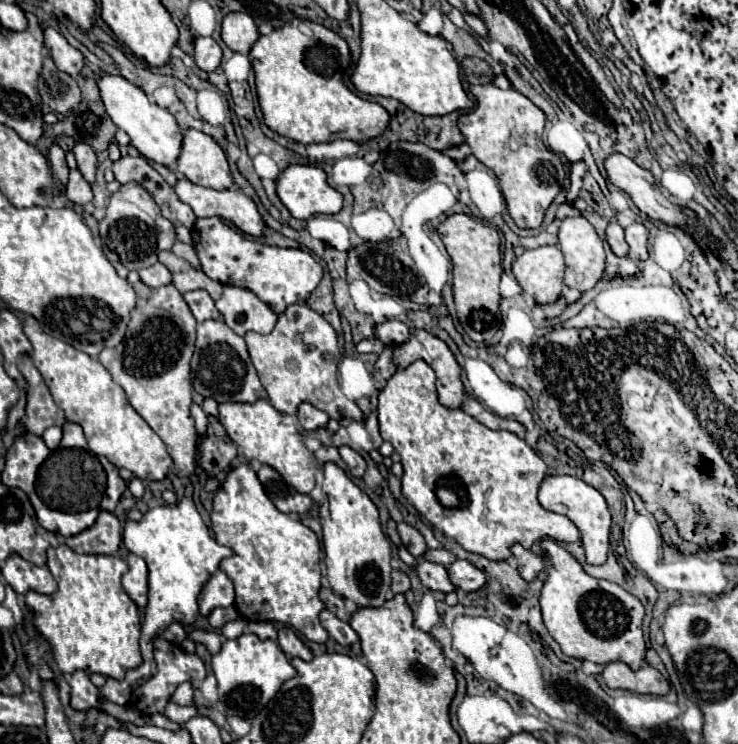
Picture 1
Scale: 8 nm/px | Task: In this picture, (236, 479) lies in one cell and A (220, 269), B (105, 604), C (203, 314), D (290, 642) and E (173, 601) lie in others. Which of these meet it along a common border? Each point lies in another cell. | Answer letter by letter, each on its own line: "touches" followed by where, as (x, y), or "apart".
A: apart
B: apart
C: apart
D: touches (288, 626)
E: touches (222, 545)

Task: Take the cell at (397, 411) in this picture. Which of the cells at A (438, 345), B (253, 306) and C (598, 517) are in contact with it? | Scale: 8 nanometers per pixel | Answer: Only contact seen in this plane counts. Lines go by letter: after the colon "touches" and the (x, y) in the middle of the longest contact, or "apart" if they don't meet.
A: touches (435, 381)
B: apart
C: touches (555, 511)

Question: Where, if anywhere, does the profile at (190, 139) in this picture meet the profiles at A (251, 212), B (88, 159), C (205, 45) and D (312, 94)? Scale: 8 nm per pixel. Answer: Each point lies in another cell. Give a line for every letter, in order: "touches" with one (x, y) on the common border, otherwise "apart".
A: touches (205, 185)
B: apart
C: apart
D: apart

